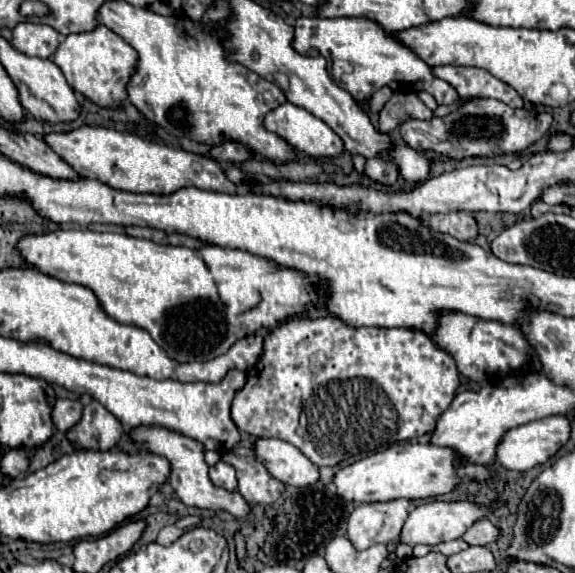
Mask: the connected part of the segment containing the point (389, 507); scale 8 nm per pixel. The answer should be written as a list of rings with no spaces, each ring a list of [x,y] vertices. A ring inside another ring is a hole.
[[[405,498],[357,506],[347,522],[349,540],[357,550],[397,542],[409,516],[409,506],[411,502]]]

